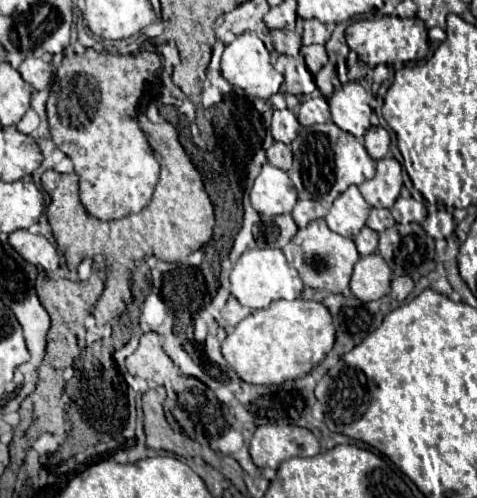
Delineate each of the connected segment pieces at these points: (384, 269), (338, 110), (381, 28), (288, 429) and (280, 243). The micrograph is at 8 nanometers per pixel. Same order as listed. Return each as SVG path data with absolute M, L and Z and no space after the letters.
M368 254L360 258L354 266L350 290L352 294L362 302L380 300L390 290L392 272L388 270L388 264L380 254Z
M349 81L328 98L328 104L332 122L362 142L370 128L372 116L372 108L368 106L368 92L358 82Z
M380 16L356 20L346 28L346 42L358 54L358 58L370 68L378 64L396 64L396 62L414 62L424 60L428 54L428 32L420 18L398 18L398 16Z
M268 424L258 426L250 440L250 456L258 468L276 470L280 462L292 456L316 456L320 444L316 436L293 424Z
M280 214L280 216L262 216L260 228L258 228L258 240L260 244L268 248L284 248L292 236L296 234L298 226L290 214Z

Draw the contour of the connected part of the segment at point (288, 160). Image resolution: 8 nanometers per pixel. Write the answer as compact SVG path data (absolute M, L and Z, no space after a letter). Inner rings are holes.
M274 142L268 148L268 162L280 170L288 170L292 166L292 150L282 142Z

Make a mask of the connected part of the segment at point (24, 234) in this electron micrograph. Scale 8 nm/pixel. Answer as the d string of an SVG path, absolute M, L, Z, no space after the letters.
M16 230L10 234L10 246L36 268L48 274L58 270L58 252L44 236L34 236L28 230Z

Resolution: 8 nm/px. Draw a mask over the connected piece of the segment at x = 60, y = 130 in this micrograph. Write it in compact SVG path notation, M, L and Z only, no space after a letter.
M86 48L84 54L64 56L56 82L60 90L50 96L46 106L48 126L52 142L74 162L74 172L80 176L80 202L86 212L98 220L116 220L132 212L140 212L152 200L154 188L158 184L160 164L136 122L136 104L142 96L146 80L150 80L160 68L160 56L156 52L138 52L138 54L104 54L92 48Z

